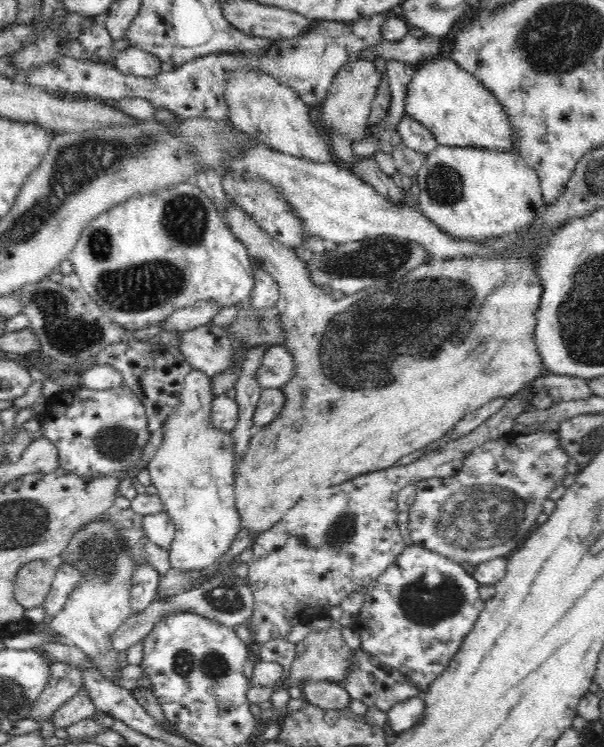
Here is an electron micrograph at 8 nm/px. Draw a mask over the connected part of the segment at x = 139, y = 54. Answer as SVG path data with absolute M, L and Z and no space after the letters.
M128 47L118 52L115 68L123 74L153 78L162 73L161 61L144 50Z

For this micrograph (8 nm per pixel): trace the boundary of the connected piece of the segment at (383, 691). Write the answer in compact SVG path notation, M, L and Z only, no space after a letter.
M361 649L355 652L353 669L348 672L348 678L342 682L342 686L349 692L351 698L361 700L368 708L379 708L382 712L388 712L394 704L402 702L410 697L422 695L417 686L414 686L403 672L390 668L382 663L378 657L372 657Z

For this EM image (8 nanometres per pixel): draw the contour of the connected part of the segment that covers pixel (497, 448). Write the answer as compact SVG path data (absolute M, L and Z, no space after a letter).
M536 431L525 435L519 434L506 434L503 437L489 440L480 446L477 446L474 450L471 450L463 458L463 464L460 470L457 470L456 474L448 475L447 477L432 477L424 479L423 481L415 482L417 496L413 505L410 507L410 523L408 529L411 535L413 545L428 549L435 554L440 554L452 562L456 562L460 565L480 565L485 561L493 560L499 557L508 557L516 550L519 550L524 542L531 536L531 532L538 525L536 523L537 518L543 514L543 502L548 499L548 495L556 486L562 484L562 479L566 476L566 464L570 462L570 457L563 451L562 445L559 441L557 433L550 431Z

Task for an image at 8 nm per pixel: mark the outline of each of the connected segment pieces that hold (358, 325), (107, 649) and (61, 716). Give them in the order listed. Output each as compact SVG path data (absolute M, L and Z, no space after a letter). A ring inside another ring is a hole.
M227 198L226 212L221 216L232 234L246 247L252 268L264 269L276 279L280 294L275 309L280 314L285 332L282 344L295 362L295 373L283 386L285 403L280 416L254 431L243 457L235 465L235 504L240 512L240 527L250 531L254 537L278 524L280 518L286 518L296 502L314 494L316 488L336 486L360 475L391 467L402 456L442 438L466 414L495 398L509 398L527 390L535 378L545 374L534 344L542 281L532 257L526 253L514 255L510 251L507 257L474 255L434 260L414 268L400 280L386 282L384 286L371 286L361 290L360 294L344 295L336 300L325 294L320 285L314 285L306 263L296 257L292 248L266 234ZM458 318L462 318L460 328L456 328ZM362 388L378 390L376 394L368 392L366 396Z
M106 516L89 523L74 534L65 552L60 554L62 563L74 563L75 568L82 570L85 580L68 597L64 608L56 615L48 627L65 636L69 644L82 650L109 681L121 668L118 666L119 652L113 651L112 634L130 616L130 592L135 568L132 555L126 549L126 543L120 539L120 530Z
M82 685L81 689L69 698L52 716L51 721L55 728L66 728L79 720L92 717L96 712L96 705L88 694L88 689Z

